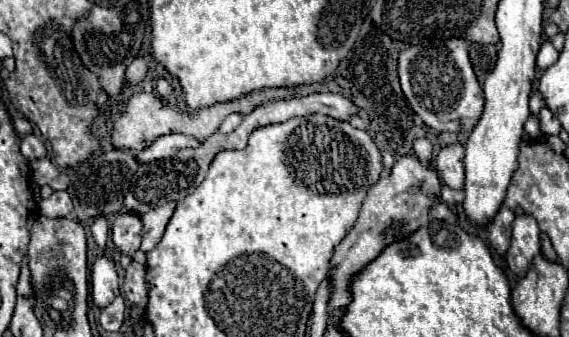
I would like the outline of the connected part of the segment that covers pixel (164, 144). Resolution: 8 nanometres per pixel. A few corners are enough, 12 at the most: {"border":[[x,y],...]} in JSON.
{"border":[[166,134],[136,152],[140,164],[170,158],[180,148],[198,146],[196,138]]}

